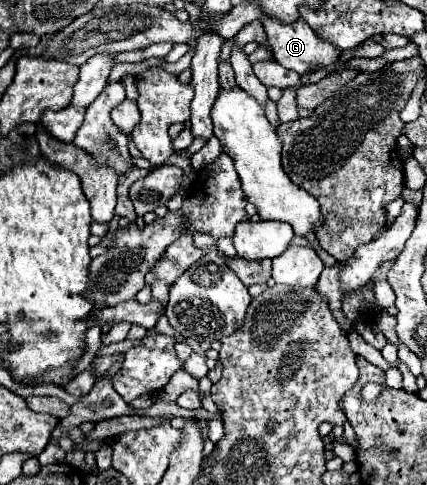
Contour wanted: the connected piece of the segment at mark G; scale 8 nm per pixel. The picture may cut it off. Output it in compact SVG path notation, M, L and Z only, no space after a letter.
M264 16L262 24L264 24L264 32L268 36L268 44L272 46L274 58L278 60L278 64L282 64L288 70L298 72L300 76L304 76L308 72L314 72L314 70L330 68L340 60L342 50L336 48L334 44L318 38L318 34L302 18L298 22L294 22L294 24L280 24L278 20Z

